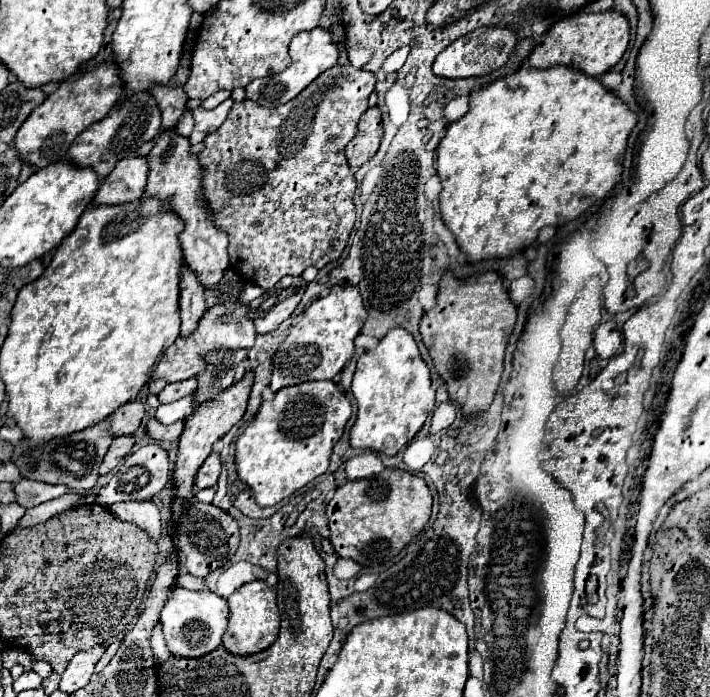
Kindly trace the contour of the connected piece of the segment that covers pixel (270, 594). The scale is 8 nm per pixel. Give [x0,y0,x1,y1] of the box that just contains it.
[222,580,280,654]

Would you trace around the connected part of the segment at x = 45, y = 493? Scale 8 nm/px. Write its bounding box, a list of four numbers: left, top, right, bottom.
[14,480,68,508]

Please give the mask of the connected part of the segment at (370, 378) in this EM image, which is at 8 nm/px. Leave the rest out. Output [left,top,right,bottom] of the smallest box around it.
[350,328,434,456]

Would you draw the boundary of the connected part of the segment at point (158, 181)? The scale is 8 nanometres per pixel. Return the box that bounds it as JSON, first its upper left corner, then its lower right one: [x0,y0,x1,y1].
[144,130,228,288]

